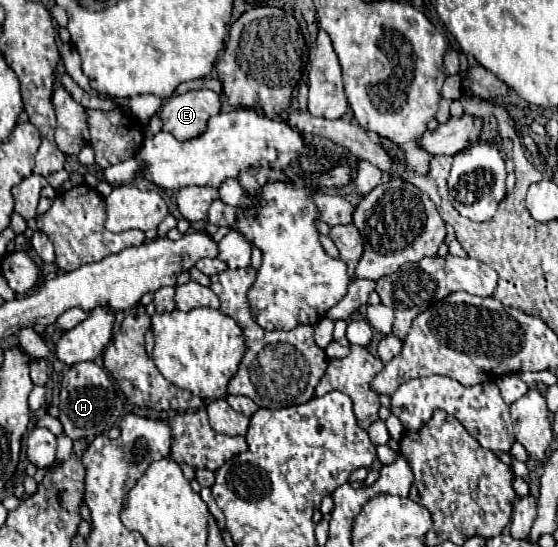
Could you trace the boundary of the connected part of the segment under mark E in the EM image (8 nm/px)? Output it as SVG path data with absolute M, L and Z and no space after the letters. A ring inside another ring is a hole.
M201 89L171 97L159 109L159 117L163 121L163 131L179 141L189 141L205 131L209 117L217 115L219 109L219 95L211 89Z

